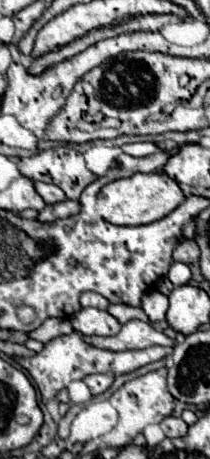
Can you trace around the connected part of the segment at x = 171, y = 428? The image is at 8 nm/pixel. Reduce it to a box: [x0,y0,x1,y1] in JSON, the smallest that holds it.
[160,416,188,438]

